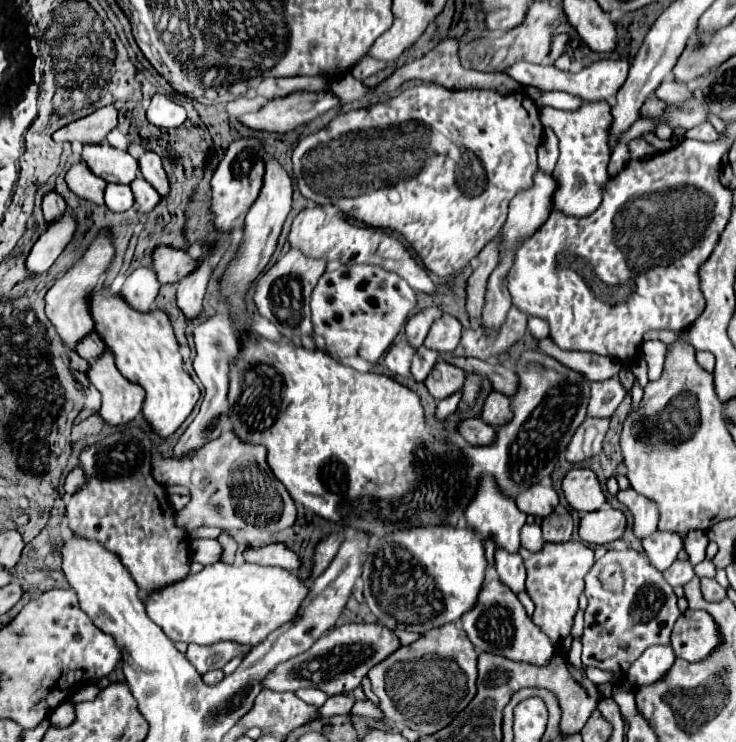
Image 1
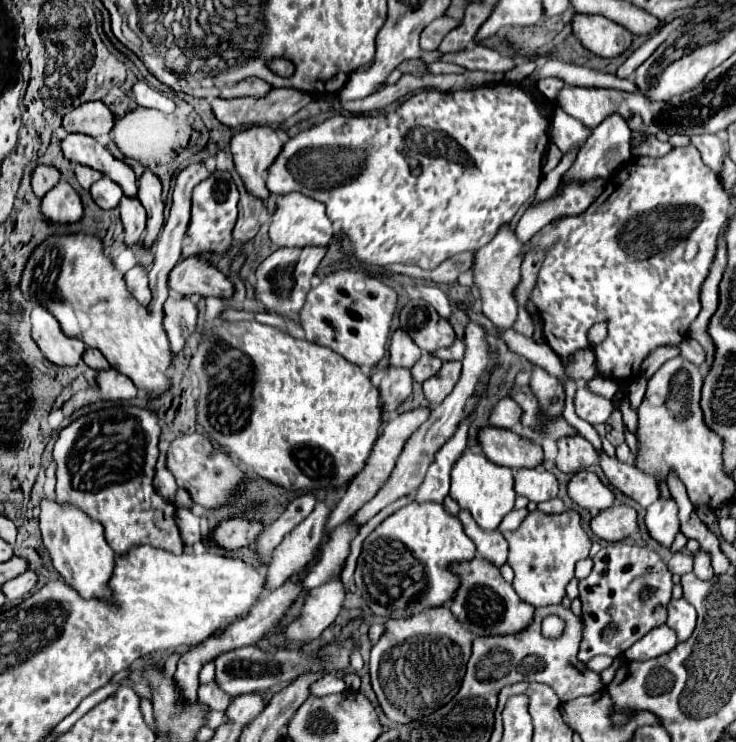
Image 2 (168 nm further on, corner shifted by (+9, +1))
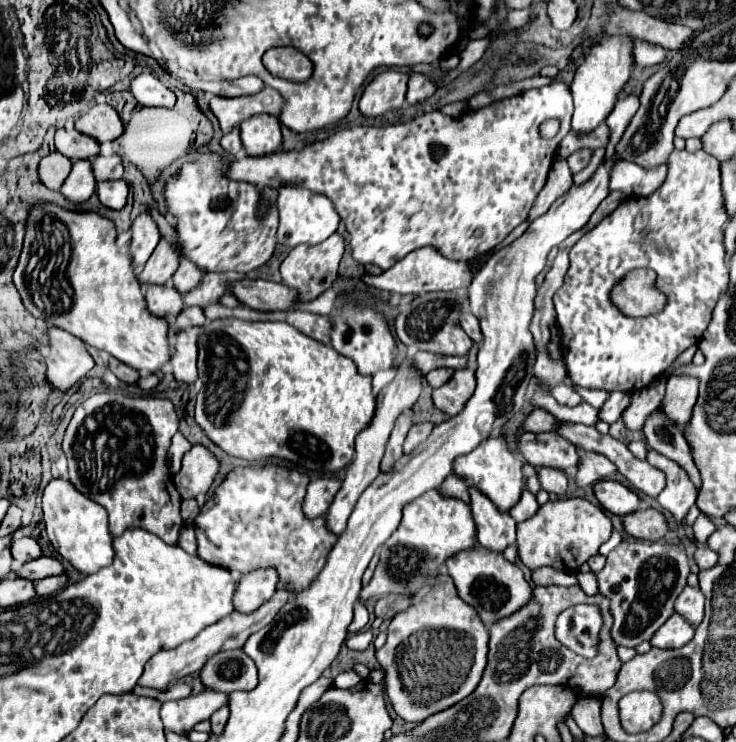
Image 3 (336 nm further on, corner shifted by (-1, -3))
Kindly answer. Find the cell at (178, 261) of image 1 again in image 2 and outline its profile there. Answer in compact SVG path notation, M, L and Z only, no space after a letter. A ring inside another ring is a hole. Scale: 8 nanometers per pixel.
M201 258L181 260L169 274L169 288L183 296L199 294L203 298L231 298L235 294L233 280Z

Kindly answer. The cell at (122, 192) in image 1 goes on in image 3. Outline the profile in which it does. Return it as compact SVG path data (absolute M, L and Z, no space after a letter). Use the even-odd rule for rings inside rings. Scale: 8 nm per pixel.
M115 180L115 182L99 182L97 184L97 194L103 206L111 210L121 210L127 202L127 182L125 180Z

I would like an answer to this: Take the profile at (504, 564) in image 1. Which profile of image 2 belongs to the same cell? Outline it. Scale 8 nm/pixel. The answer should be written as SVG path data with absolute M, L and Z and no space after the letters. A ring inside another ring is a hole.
M459 510L459 520L465 526L465 534L475 542L481 558L493 562L495 566L503 566L507 562L507 542L499 530L481 530L467 510Z

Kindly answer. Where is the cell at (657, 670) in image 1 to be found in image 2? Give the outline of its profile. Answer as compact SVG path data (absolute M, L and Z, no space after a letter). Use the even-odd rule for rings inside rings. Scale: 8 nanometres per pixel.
M667 624L653 628L651 632L647 632L641 640L637 640L623 656L633 662L633 660L647 660L647 658L655 658L661 654L667 654L669 650L673 650L673 646L677 646L677 634L673 628L669 628Z

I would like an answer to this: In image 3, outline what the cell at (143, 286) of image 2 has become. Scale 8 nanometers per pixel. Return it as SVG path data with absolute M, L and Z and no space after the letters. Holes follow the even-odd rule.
M143 284L145 290L145 300L149 306L149 312L155 316L169 316L169 314L179 314L183 308L181 294L167 284Z

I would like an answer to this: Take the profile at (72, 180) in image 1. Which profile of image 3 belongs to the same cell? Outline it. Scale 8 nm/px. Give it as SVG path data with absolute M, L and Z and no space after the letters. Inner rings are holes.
M95 156L93 158L93 176L97 182L105 182L105 180L119 180L123 176L123 164L119 156Z

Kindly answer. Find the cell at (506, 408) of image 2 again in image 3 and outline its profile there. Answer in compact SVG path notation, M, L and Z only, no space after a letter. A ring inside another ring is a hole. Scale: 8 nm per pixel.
M535 408L523 420L523 430L527 432L553 432L557 426L557 418L547 410Z

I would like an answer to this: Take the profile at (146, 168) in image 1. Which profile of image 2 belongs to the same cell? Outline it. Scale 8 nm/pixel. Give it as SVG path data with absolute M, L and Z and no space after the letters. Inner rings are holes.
M149 170L139 180L139 194L145 212L147 212L147 236L143 240L145 248L151 248L163 228L163 200L161 200L161 182Z

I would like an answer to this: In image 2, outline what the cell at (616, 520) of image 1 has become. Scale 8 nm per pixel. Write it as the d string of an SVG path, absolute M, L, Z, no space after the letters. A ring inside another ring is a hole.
M617 504L607 510L601 510L593 520L591 520L591 530L607 540L607 542L617 542L625 540L631 534L639 532L637 524L637 512L631 506Z

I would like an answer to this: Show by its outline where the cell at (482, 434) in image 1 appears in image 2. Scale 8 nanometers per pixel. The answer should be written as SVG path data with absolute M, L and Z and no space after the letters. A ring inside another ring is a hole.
M485 428L479 432L479 442L483 446L485 456L501 466L509 468L535 468L543 464L545 454L543 448L505 428Z

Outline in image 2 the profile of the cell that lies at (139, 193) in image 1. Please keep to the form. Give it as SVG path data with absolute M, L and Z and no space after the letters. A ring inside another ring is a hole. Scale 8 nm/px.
M123 196L119 202L119 210L125 228L125 244L135 246L141 240L141 234L145 232L145 208L137 198Z

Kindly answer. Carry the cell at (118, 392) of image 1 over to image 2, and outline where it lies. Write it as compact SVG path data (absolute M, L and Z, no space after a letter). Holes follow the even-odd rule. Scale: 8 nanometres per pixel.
M115 368L101 370L97 382L103 400L131 400L137 396L137 386L131 382L131 378L117 372Z

